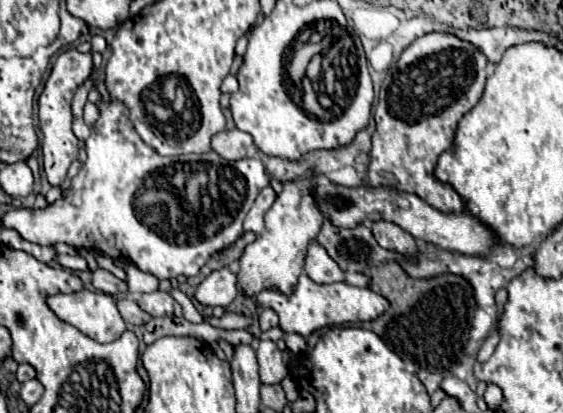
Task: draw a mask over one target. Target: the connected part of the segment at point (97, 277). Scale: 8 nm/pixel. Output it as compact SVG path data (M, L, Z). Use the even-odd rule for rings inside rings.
M99 268L99 270L91 272L91 276L93 276L93 286L99 288L101 292L105 292L105 294L111 294L111 296L115 296L115 294L129 294L127 282L115 278L115 276L113 276L111 272L107 272L107 270L101 270L101 268Z

